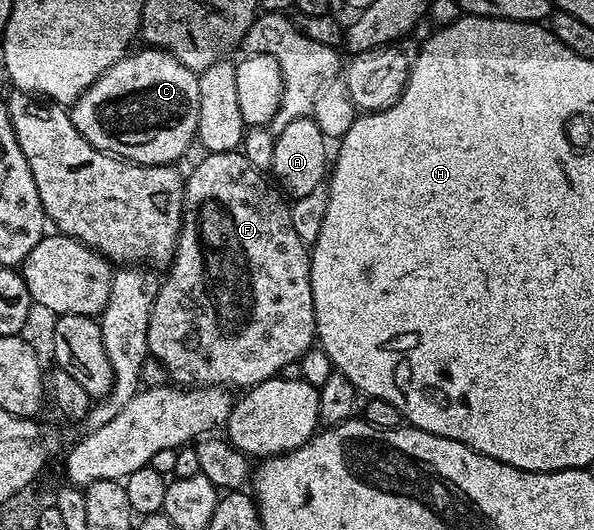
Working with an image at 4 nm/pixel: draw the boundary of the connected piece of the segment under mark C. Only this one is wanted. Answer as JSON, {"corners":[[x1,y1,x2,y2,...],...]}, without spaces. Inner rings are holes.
{"corners":[[150,46,142,50,144,52,128,51,127,55,113,62,113,66,106,68,70,105,71,121,101,152,110,152,112,156,130,160,133,164,174,165,186,148,196,141,199,77,168,52]]}

